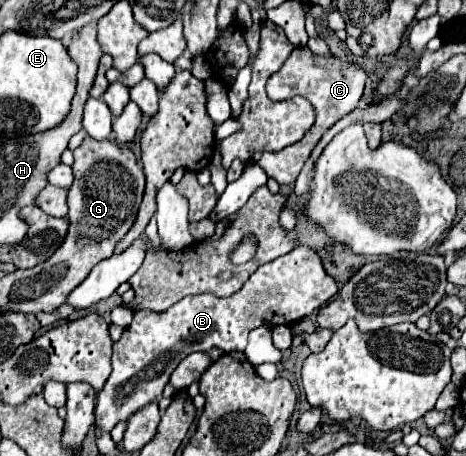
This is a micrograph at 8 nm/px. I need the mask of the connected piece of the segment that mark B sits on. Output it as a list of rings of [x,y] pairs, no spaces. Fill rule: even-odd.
[[[296,246],[292,252],[260,266],[246,284],[230,298],[208,294],[188,296],[164,312],[138,310],[132,324],[114,344],[112,374],[96,398],[96,428],[112,432],[118,422],[126,422],[140,408],[156,402],[182,358],[212,346],[224,352],[242,352],[250,330],[260,324],[294,324],[320,310],[338,292],[336,282],[324,272],[320,256],[308,246]]]

